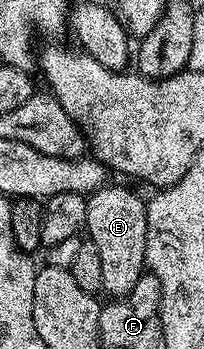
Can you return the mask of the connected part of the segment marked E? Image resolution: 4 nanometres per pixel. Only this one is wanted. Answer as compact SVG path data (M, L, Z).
M98 187L86 198L87 237L99 249L103 269L103 291L106 296L116 297L131 293L135 281L146 274L145 254L147 253L147 203L129 187Z

